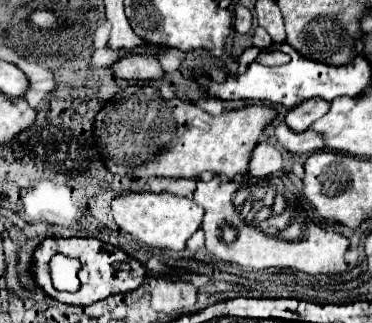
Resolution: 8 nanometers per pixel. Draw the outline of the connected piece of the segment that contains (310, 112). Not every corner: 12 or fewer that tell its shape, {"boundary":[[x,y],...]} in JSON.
{"boundary":[[309,99],[287,109],[285,123],[305,131],[329,111],[329,101]]}

